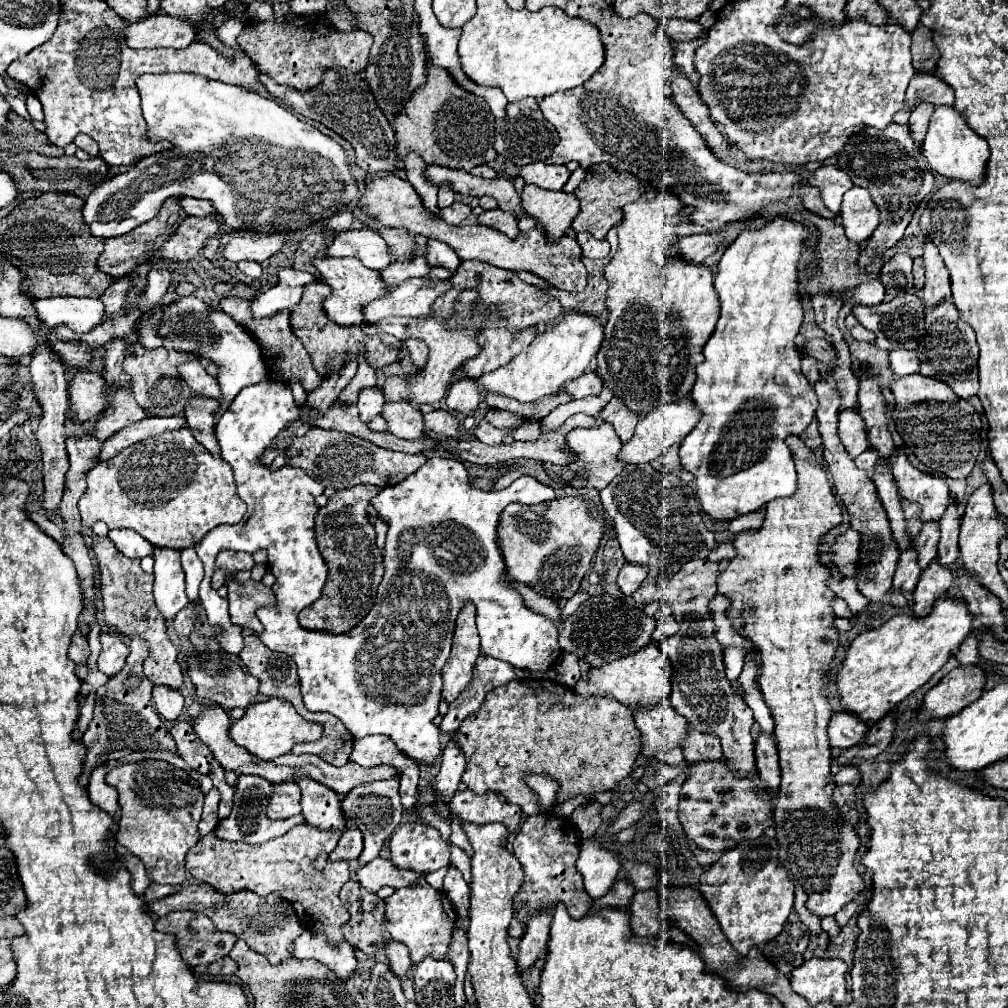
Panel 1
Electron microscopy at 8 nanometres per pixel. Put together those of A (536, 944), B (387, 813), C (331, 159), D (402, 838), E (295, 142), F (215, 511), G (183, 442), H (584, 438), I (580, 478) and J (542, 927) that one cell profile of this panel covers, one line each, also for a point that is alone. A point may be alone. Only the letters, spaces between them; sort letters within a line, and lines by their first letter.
A J
B
C E
D
F G
H I

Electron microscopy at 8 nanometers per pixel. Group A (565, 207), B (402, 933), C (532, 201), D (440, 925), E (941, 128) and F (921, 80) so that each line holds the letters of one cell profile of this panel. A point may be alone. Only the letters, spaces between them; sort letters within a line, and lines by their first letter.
A C
B D
E
F

